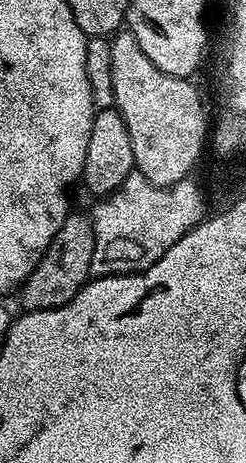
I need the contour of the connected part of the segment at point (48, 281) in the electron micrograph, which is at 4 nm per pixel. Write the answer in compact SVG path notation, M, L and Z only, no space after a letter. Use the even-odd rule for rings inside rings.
M68 214L67 220L57 229L57 237L45 249L41 261L33 269L33 273L23 282L24 308L27 311L44 311L54 307L63 307L81 290L84 283L88 282L91 275L91 262L93 261L93 225L86 214Z

